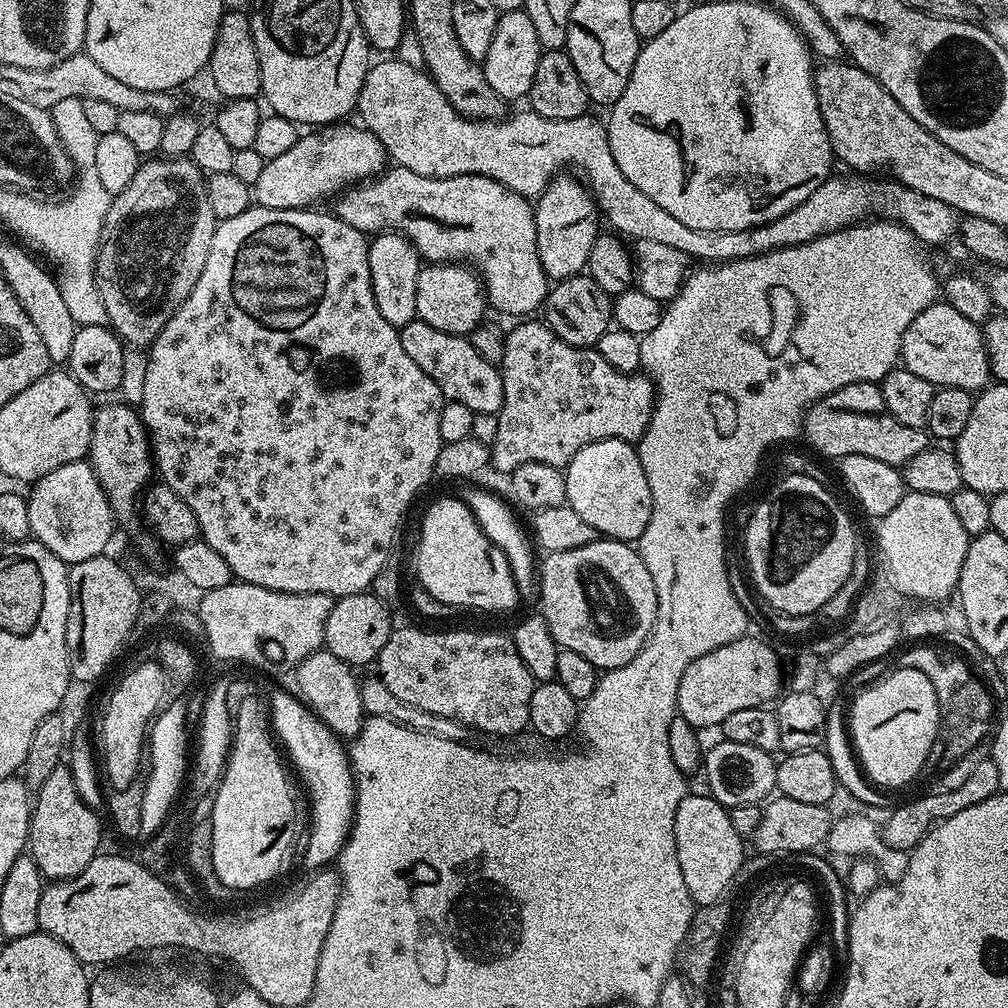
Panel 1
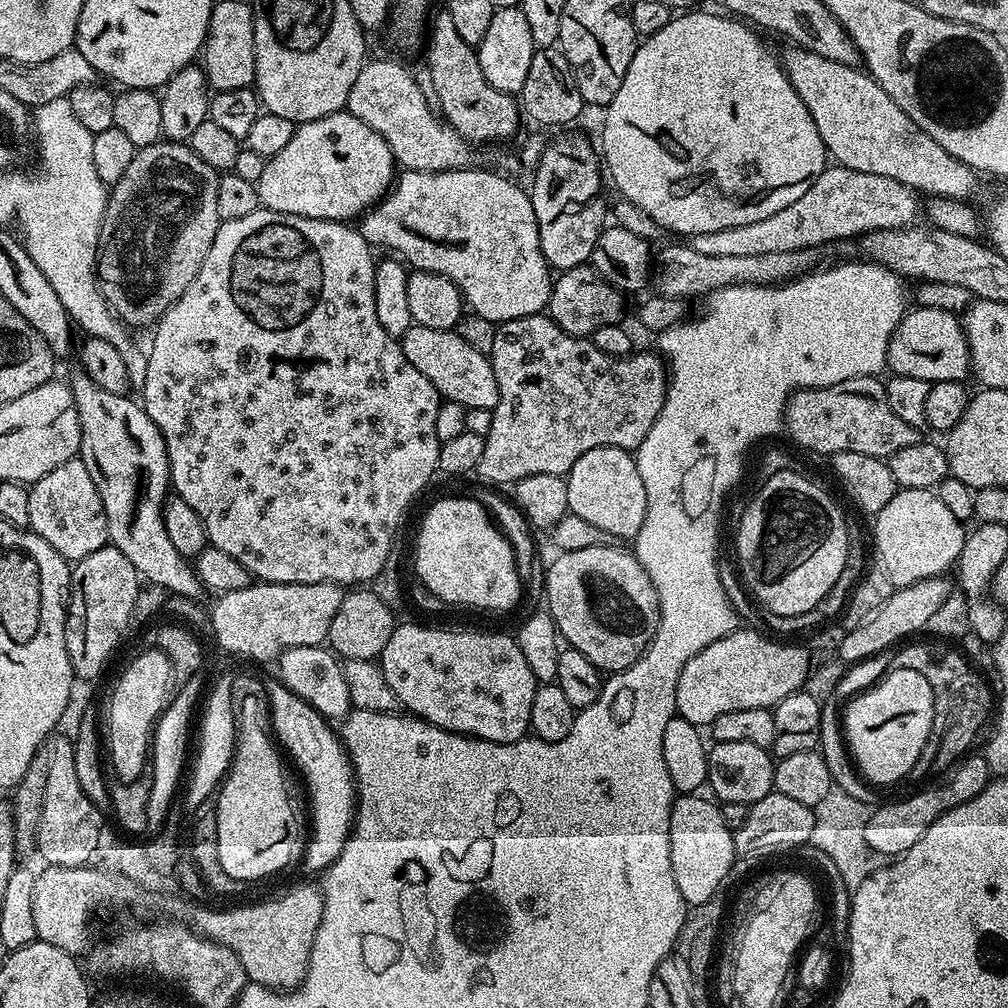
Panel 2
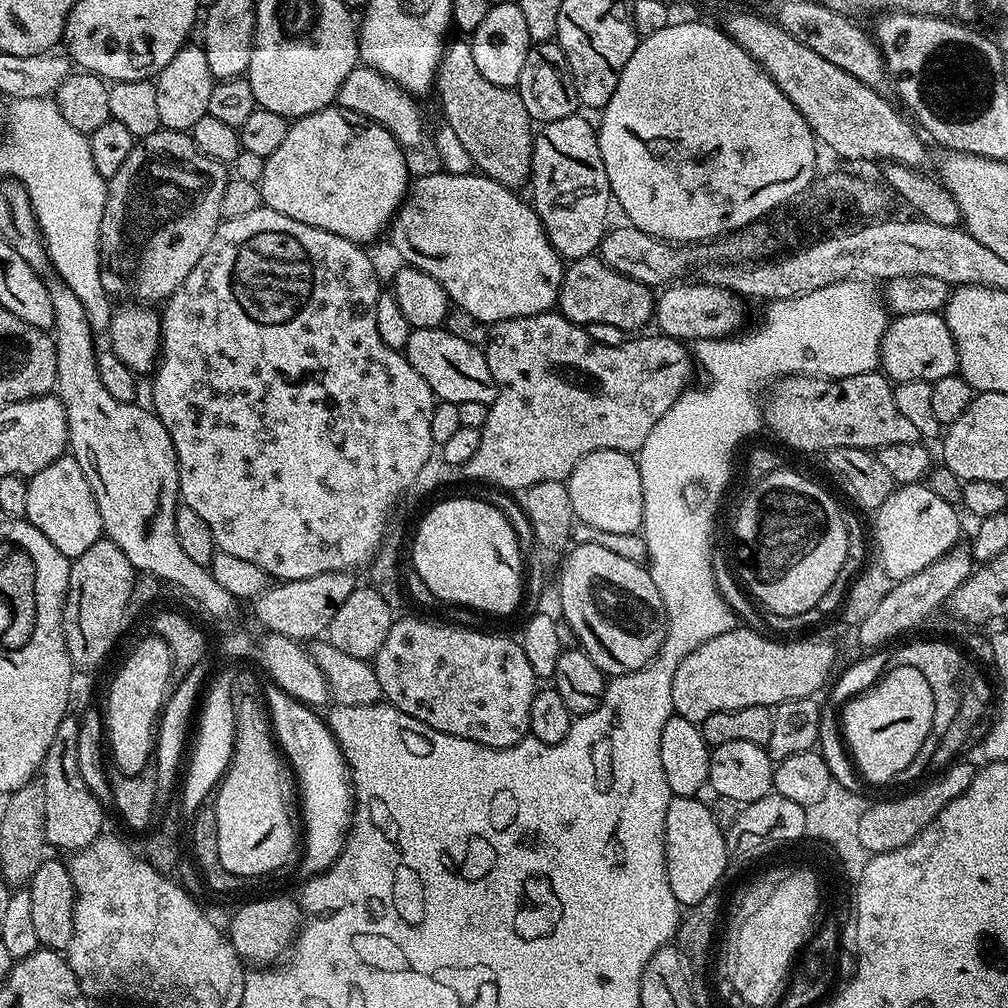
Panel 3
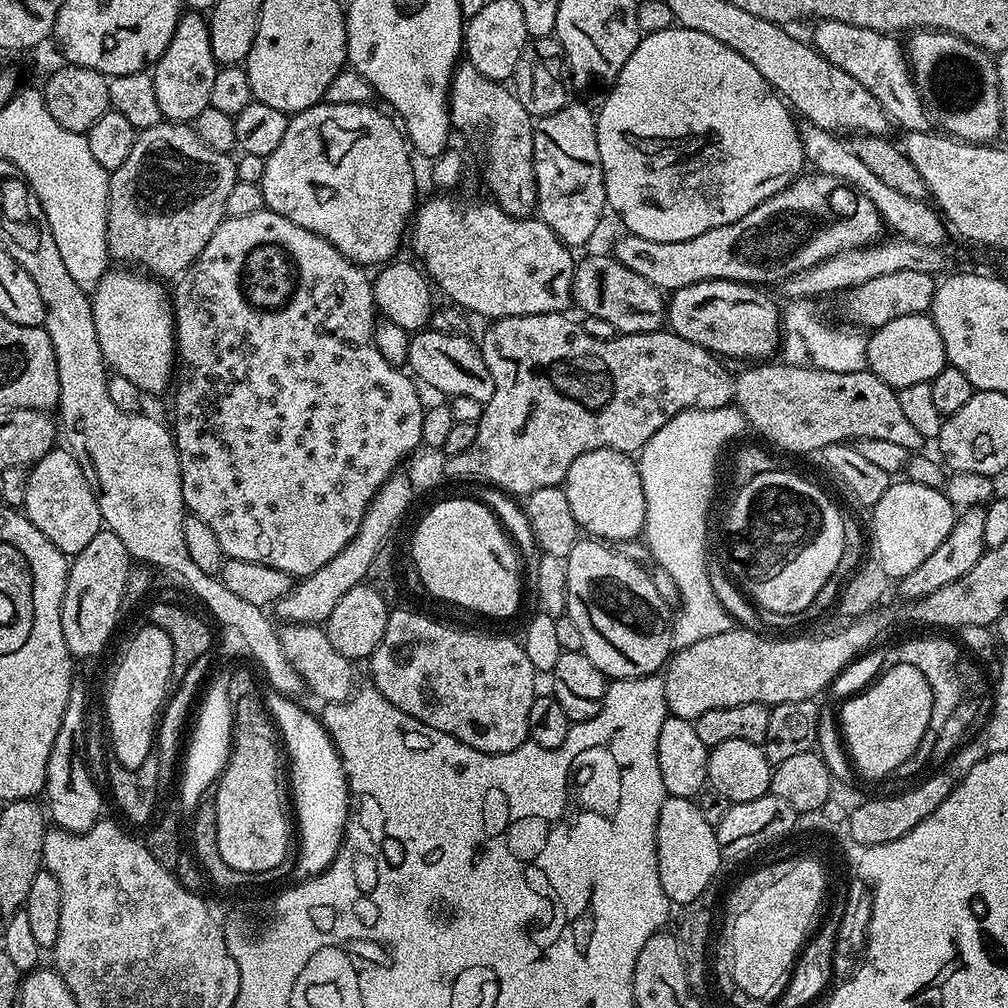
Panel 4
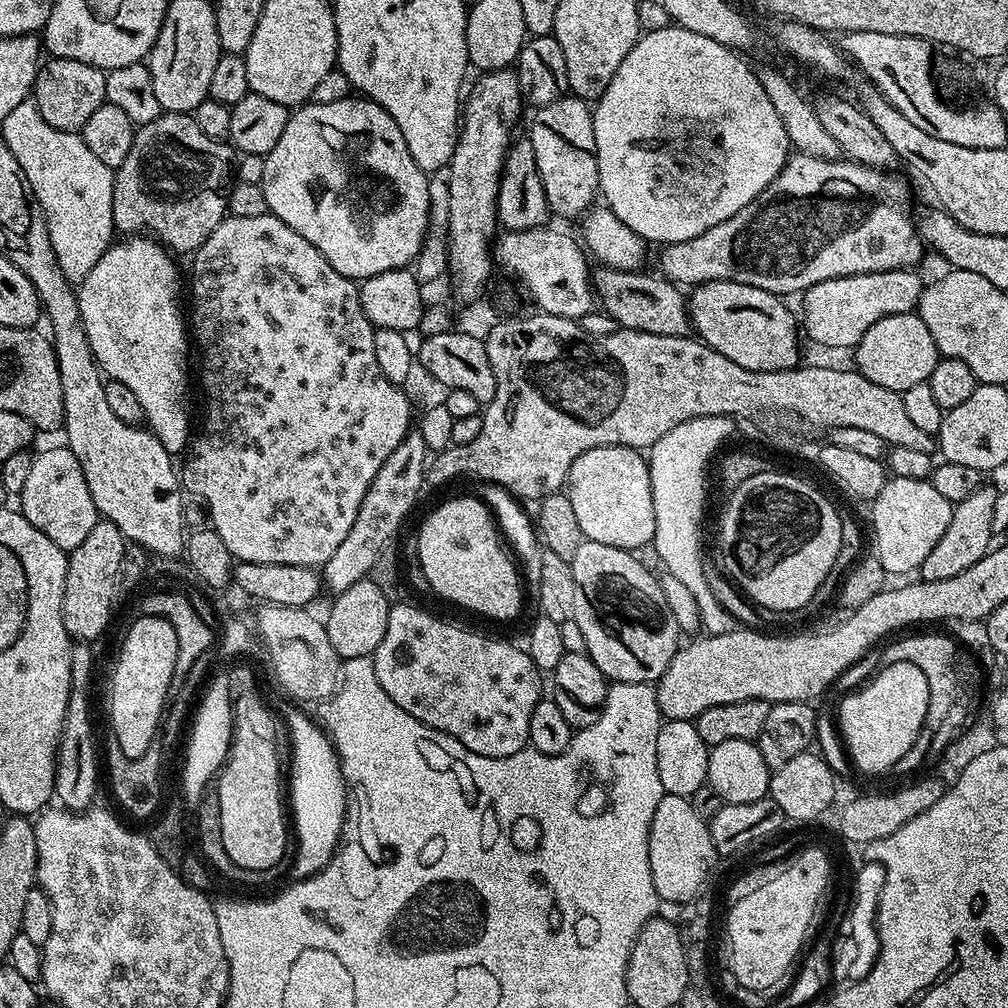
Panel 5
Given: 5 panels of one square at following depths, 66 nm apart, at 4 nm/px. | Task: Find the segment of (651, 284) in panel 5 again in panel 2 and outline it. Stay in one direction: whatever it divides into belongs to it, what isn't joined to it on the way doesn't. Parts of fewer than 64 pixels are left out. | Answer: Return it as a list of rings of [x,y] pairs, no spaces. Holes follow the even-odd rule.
[[[591,263],[579,264],[563,269],[555,277],[546,312],[555,324],[562,326],[562,330],[566,330],[571,336],[588,338],[596,328],[619,324],[625,319],[624,300],[625,293],[605,282]]]

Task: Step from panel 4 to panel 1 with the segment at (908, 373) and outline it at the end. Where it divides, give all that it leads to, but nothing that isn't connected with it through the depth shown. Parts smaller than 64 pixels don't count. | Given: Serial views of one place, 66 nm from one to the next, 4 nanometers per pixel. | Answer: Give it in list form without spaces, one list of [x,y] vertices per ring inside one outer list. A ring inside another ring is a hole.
[[[946,302],[931,304],[922,314],[910,322],[906,334],[902,338],[900,347],[900,360],[910,374],[918,374],[918,378],[926,378],[936,388],[961,388],[973,394],[979,393],[990,383],[990,369],[988,367],[988,348],[984,344],[984,334],[981,325],[970,322],[970,318],[958,314],[954,306]]]

